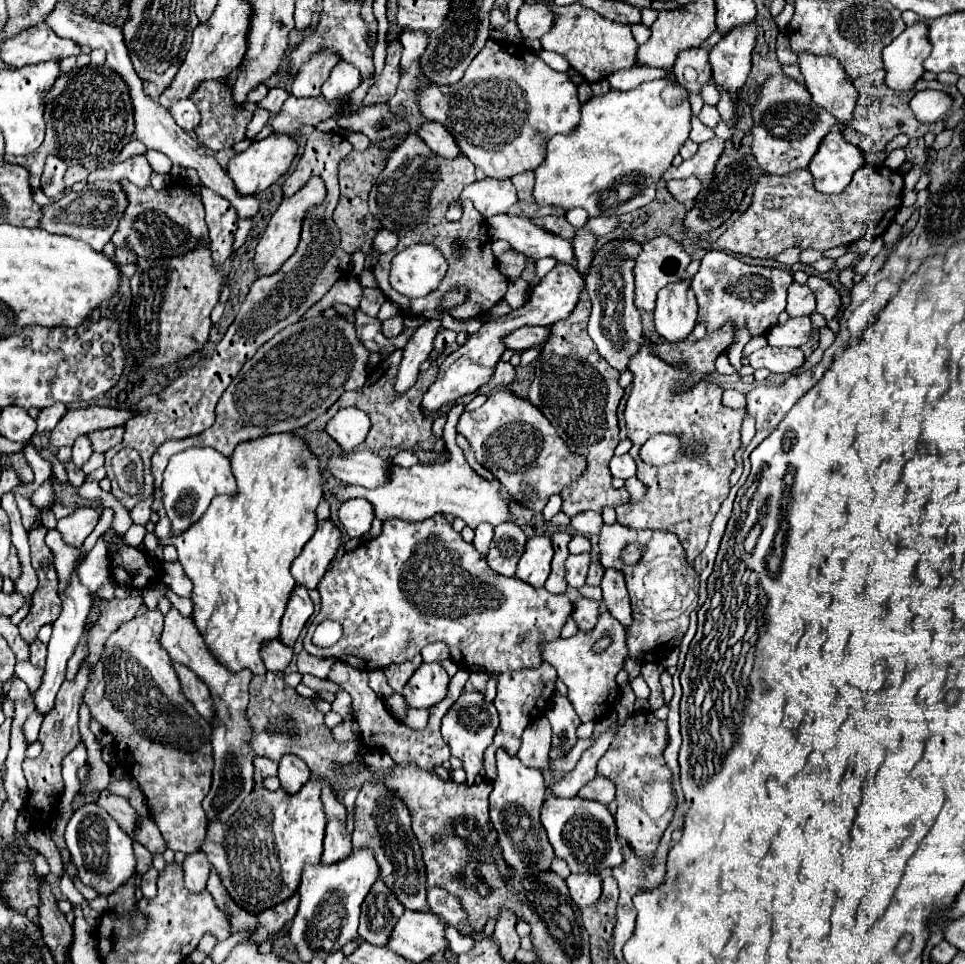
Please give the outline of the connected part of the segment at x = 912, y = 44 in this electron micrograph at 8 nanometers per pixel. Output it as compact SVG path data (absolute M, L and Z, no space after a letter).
M918 20L906 26L900 38L894 38L882 52L886 84L892 90L910 90L916 80L922 78L922 60L930 54L932 42L928 42L928 22Z

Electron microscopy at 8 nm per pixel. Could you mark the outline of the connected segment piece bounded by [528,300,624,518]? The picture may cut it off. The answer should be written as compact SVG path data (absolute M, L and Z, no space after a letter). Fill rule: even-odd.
M582 300L580 306L558 324L550 326L550 338L546 340L540 356L536 358L536 378L530 386L528 400L552 422L560 438L570 446L570 450L582 454L588 460L584 474L566 490L560 492L564 504L562 512L570 518L594 510L602 512L606 506L614 506L614 486L608 462L620 442L618 438L618 404L624 396L618 378L620 372L612 370L604 358L600 358L594 342L586 332L590 318L590 302Z

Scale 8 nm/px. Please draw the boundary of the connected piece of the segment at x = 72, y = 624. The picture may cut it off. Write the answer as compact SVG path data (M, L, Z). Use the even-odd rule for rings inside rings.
M76 572L70 578L68 588L62 594L62 614L58 616L58 620L52 624L52 638L48 642L48 660L46 660L46 668L44 668L44 678L42 678L42 686L36 690L36 710L40 714L46 714L52 706L54 706L54 696L60 688L60 684L64 682L64 674L66 674L66 662L68 658L74 654L76 644L80 640L80 636L84 634L84 624L86 618L92 610L92 598L90 598L90 590L86 586L80 584Z

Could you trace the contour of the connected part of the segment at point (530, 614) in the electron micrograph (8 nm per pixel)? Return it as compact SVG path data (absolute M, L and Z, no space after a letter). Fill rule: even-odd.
M434 514L420 522L404 522L396 518L386 520L378 538L366 540L356 550L346 552L342 560L326 572L318 584L318 592L322 600L320 612L308 626L304 650L312 656L342 658L342 662L368 672L412 660L432 642L444 642L450 648L456 666L470 672L492 674L536 668L542 664L540 644L552 642L552 638L560 636L560 630L574 606L564 594L550 594L546 588L534 588L514 576L504 578L490 570L484 556L454 532L442 514ZM326 618L338 620L344 634L332 648L318 648L312 644L312 634Z

